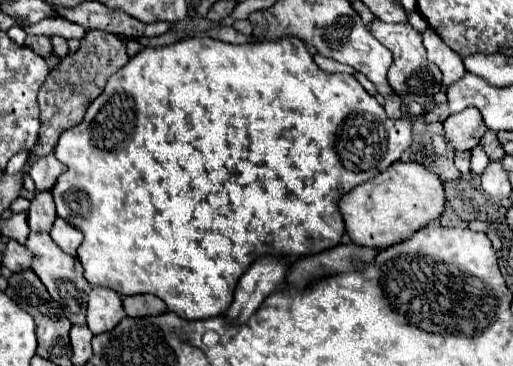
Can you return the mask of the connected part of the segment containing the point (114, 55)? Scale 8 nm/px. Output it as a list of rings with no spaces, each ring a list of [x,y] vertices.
[[[86,28],[86,36],[82,38],[82,46],[78,52],[68,54],[60,60],[60,64],[50,72],[50,80],[46,80],[46,86],[42,86],[42,92],[38,94],[40,104],[40,138],[34,146],[32,154],[48,154],[54,150],[60,134],[66,128],[72,128],[74,124],[80,124],[86,108],[94,98],[98,98],[106,86],[106,80],[118,72],[128,62],[126,54],[126,38],[120,34],[110,34],[96,28]]]

